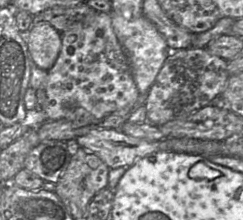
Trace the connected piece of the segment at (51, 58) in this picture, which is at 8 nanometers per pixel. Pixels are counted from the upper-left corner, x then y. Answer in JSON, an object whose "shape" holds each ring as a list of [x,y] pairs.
{"shape":[[[35,22],[27,35],[27,46],[32,61],[48,71],[55,64],[61,47],[61,33],[48,22]]]}

